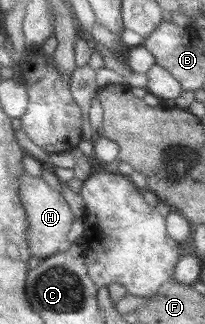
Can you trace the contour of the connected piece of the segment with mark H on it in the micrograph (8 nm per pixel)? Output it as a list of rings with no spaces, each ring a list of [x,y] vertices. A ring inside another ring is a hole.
[[[26,171],[20,176],[19,184],[19,198],[28,216],[28,243],[31,254],[42,260],[64,250],[68,246],[71,222],[75,219],[65,195],[51,188],[43,178]]]

